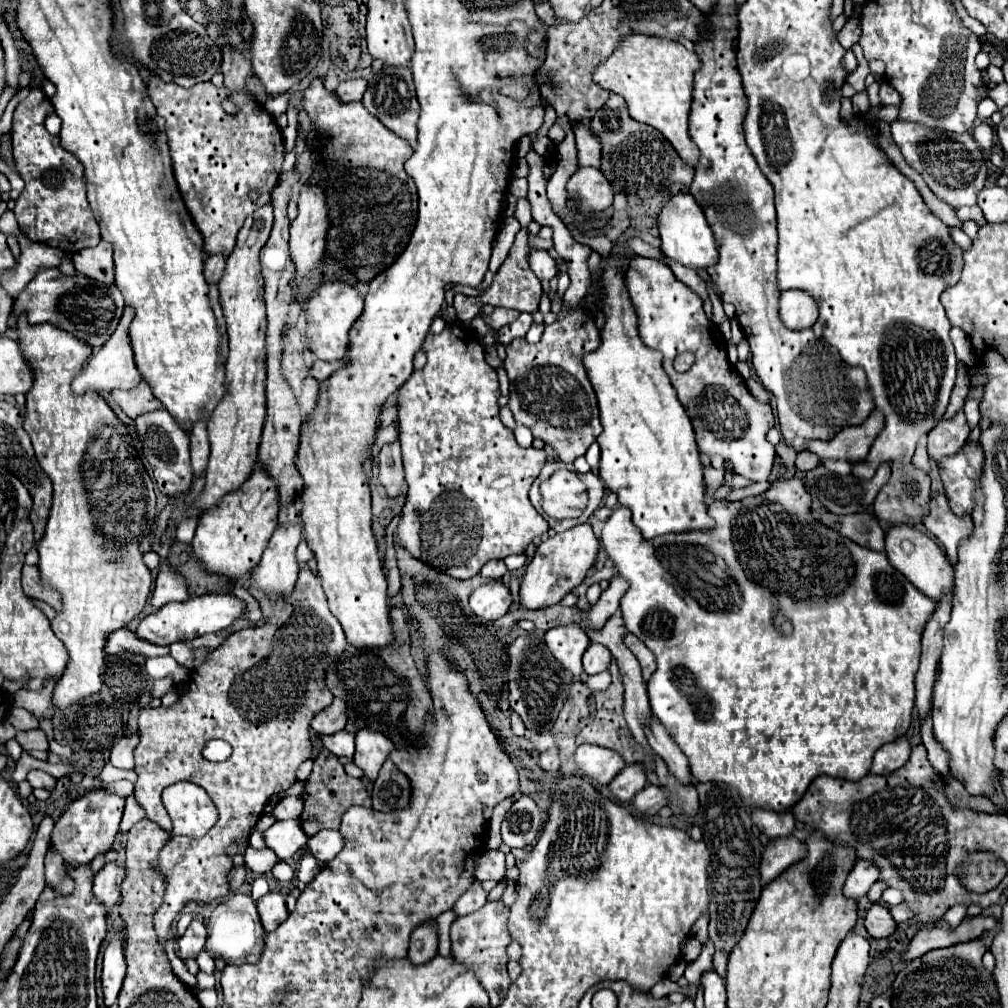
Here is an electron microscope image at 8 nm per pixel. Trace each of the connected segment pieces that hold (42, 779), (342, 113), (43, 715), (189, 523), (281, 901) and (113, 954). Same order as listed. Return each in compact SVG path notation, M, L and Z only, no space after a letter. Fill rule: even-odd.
M30 771L26 779L28 779L28 783L30 783L32 787L46 787L46 789L54 789L54 785L56 785L56 779L54 779L52 775L44 773L44 771Z
M320 77L312 79L300 103L314 131L318 131L310 143L320 143L320 159L314 163L308 183L324 189L330 209L326 257L352 273L356 285L368 283L402 255L416 225L416 185L404 171L404 161L412 155L412 147L406 139L386 129L360 101L338 101L338 95L328 91ZM320 133L328 133L328 137Z
M48 683L46 689L42 691L26 691L26 689L18 689L12 697L14 705L16 707L24 707L26 711L30 711L38 721L42 719L52 719L54 715L54 709L52 709L52 689L54 689L54 683Z
M188 513L184 515L184 521L180 523L178 531L176 531L176 541L180 543L190 543L194 537L194 529L196 529L196 521L188 517Z
M266 893L264 897L260 897L260 899L256 901L256 905L258 905L260 921L262 921L266 933L278 929L278 925L288 919L286 899L284 899L284 895L280 895L280 893Z
M124 931L112 935L110 945L104 951L104 969L102 969L102 989L106 1007L118 1001L118 993L122 989L122 981L126 975L126 959L124 959Z

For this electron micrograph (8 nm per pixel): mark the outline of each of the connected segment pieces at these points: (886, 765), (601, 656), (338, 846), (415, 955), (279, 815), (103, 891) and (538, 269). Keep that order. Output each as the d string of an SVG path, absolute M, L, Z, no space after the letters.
M900 737L900 739L894 741L894 743L882 745L882 747L876 751L876 755L874 755L870 773L872 773L872 775L888 775L888 773L900 769L900 765L908 761L910 749L912 749L912 747L910 747L910 743L908 743L906 737Z
M590 643L588 649L586 649L586 653L584 653L584 659L582 659L584 671L588 675L596 675L600 671L606 671L608 665L610 665L610 661L612 661L612 655L610 655L608 647L604 647L600 643Z
M324 829L308 839L308 849L320 863L332 861L342 851L342 847L344 847L344 837L340 835L340 831Z
M432 921L422 923L418 929L414 929L410 937L410 947L408 947L408 961L414 965L430 961L438 951L438 935L432 925Z
M284 797L274 807L274 815L278 821L298 819L302 815L302 797Z
M106 863L94 877L94 895L96 899L102 901L106 913L110 913L110 909L120 899L122 879L124 879L124 867L118 867L116 863Z
M542 249L530 251L530 267L540 281L550 281L558 273L554 259L548 255L548 251L542 251Z

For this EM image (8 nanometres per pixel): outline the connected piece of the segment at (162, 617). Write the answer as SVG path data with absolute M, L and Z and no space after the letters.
M210 593L202 597L190 597L188 601L182 601L182 603L168 603L160 607L158 611L142 619L134 633L138 639L150 641L154 645L172 645L176 641L188 643L206 633L218 633L226 629L240 615L244 615L244 603L238 597L228 595L228 593Z

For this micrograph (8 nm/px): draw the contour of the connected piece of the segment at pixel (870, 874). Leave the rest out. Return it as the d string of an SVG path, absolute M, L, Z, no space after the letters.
M858 861L852 871L848 873L848 879L844 883L844 897L848 899L860 899L868 893L870 885L878 881L878 867L872 861Z

